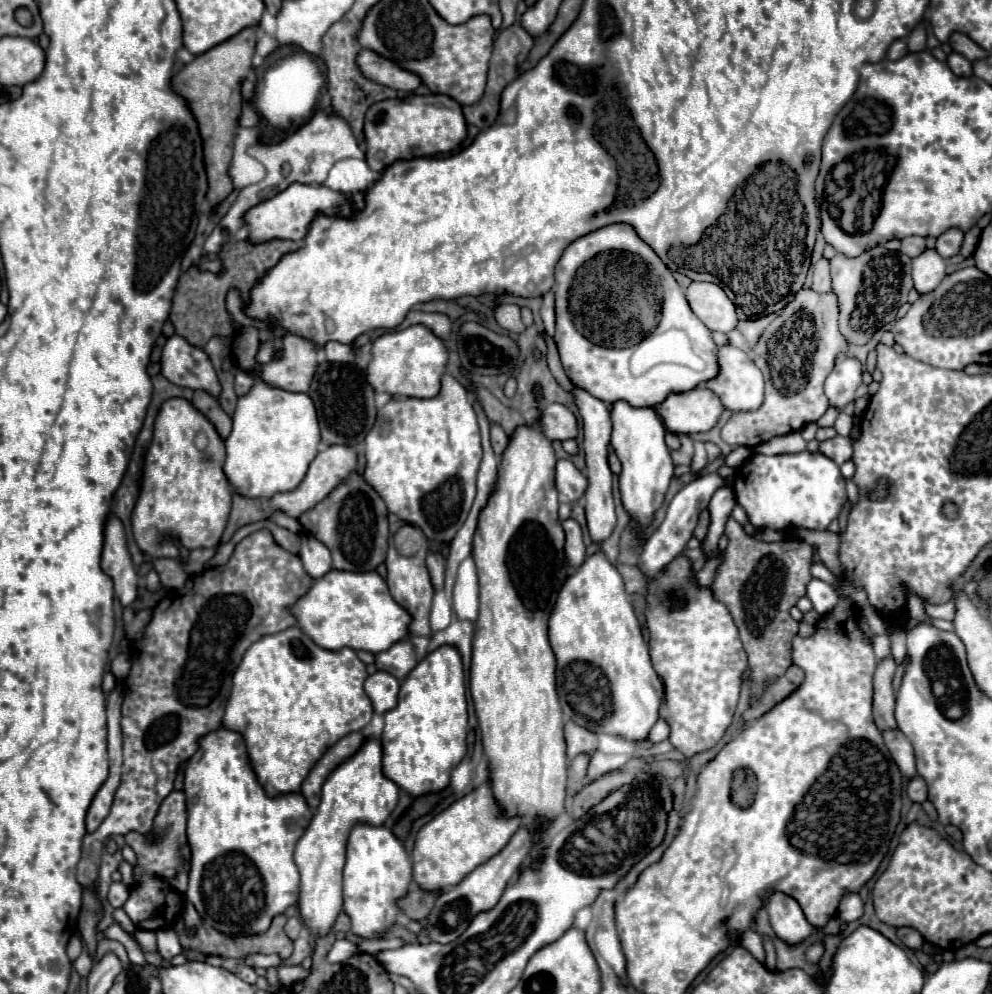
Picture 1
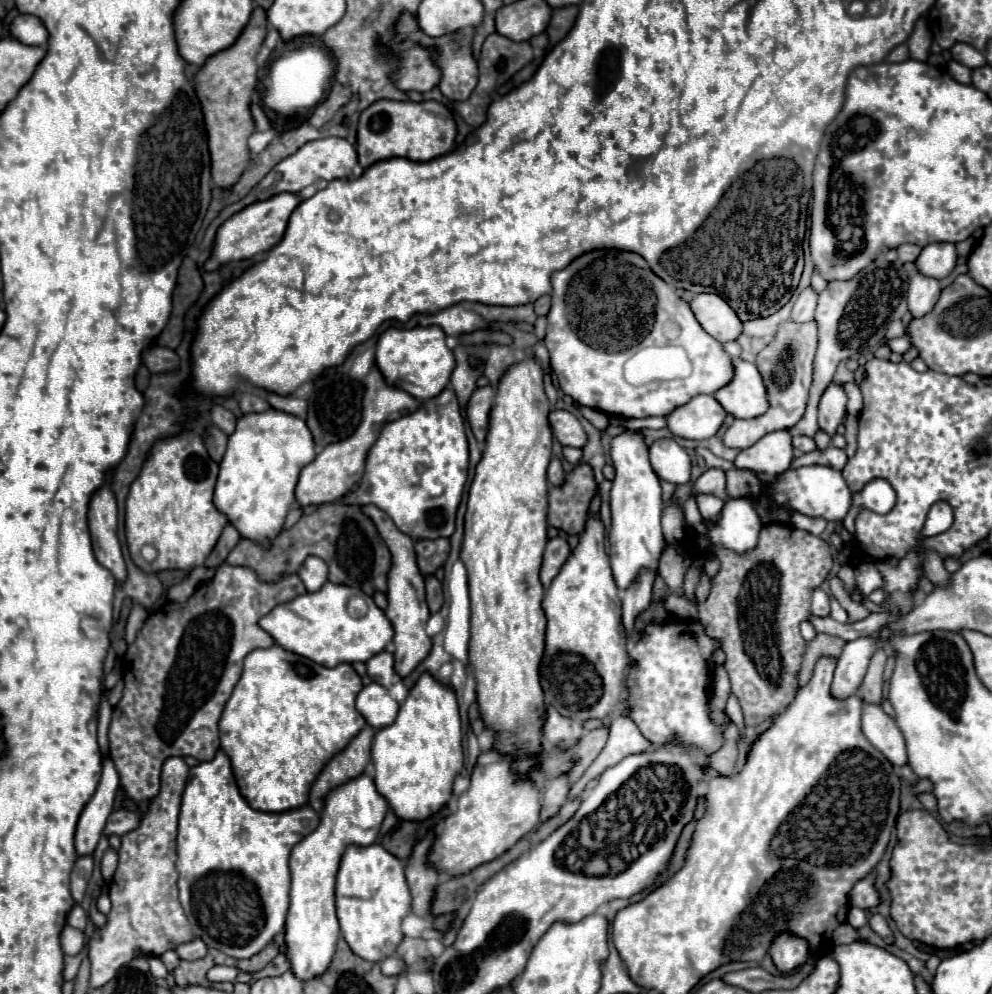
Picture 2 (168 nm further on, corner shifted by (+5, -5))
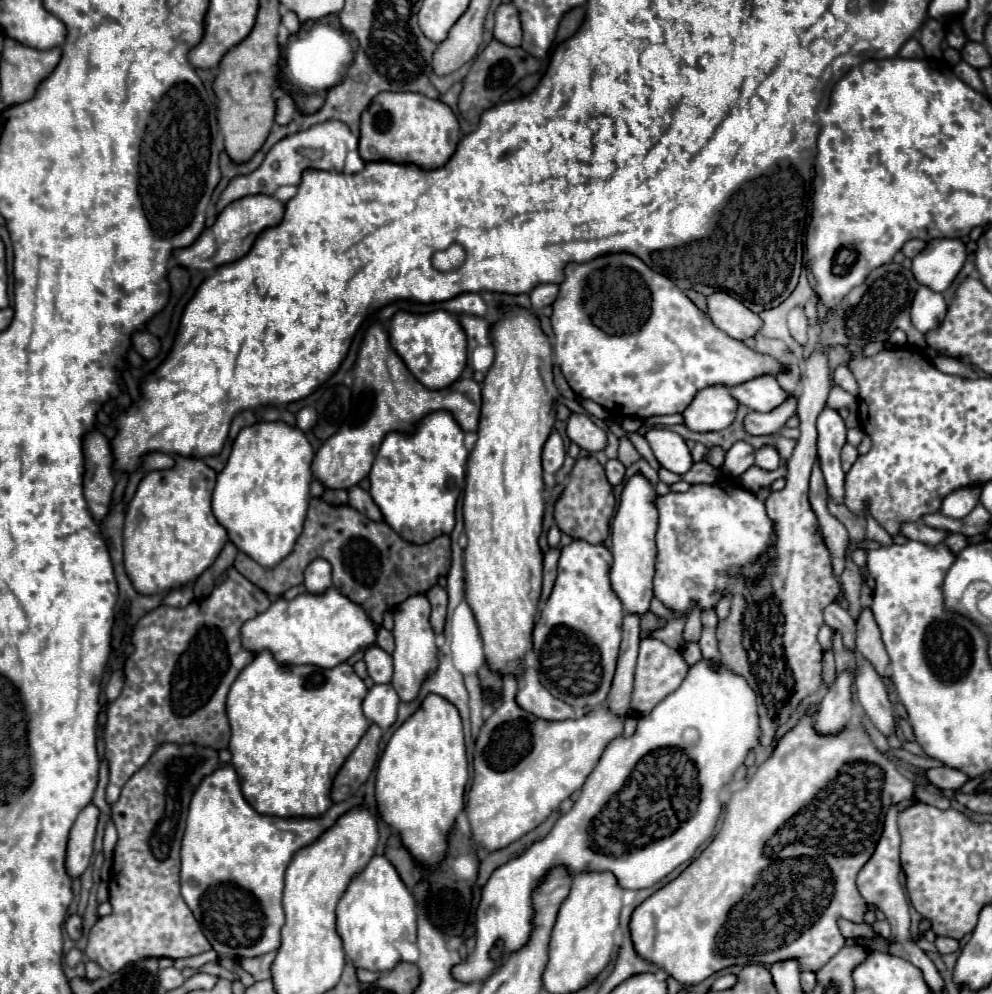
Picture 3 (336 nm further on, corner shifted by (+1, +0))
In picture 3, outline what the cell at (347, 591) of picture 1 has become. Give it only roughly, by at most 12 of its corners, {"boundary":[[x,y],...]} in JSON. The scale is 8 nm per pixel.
{"boundary":[[336,588],[278,598],[242,626],[248,650],[334,668],[376,644]]}

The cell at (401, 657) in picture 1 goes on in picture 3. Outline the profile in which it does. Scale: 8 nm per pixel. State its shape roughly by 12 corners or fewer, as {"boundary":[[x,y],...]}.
{"boundary":[[378,646],[364,654],[376,684],[392,680],[392,656]]}

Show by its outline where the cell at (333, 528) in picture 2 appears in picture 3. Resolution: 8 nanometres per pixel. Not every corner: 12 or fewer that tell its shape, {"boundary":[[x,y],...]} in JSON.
{"boundary":[[312,498],[274,568],[234,568],[280,596],[316,558],[376,624],[448,574],[450,536],[408,544],[386,522]]}

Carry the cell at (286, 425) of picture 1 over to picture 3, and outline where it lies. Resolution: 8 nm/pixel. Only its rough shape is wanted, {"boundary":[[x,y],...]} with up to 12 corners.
{"boundary":[[284,422],[240,430],[214,516],[264,568],[302,532],[314,448]]}

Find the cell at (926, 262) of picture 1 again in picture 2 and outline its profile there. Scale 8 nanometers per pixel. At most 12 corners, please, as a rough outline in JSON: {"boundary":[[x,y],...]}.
{"boundary":[[910,279],[908,309],[914,319],[930,313],[940,297],[936,279]]}

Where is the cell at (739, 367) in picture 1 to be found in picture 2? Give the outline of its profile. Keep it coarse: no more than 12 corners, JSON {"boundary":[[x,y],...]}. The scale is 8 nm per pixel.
{"boundary":[[734,359],[734,379],[714,397],[738,419],[764,415],[756,365]]}

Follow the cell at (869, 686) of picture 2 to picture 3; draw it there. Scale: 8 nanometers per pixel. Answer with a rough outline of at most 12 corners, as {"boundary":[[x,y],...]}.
{"boundary":[[870,610],[856,620],[856,652],[886,676],[890,658]]}

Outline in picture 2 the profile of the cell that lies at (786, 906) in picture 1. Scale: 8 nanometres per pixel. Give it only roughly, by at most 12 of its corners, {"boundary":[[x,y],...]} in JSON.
{"boundary":[[784,933],[772,943],[780,975],[806,963],[808,943]]}

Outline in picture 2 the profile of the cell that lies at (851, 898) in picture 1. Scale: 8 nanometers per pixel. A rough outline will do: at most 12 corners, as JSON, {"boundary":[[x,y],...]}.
{"boundary":[[850,907],[846,921],[860,929],[868,923],[866,913]]}

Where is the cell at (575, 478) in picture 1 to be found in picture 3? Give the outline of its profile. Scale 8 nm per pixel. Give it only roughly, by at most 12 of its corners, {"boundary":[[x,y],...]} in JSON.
{"boundary":[[552,432],[542,454],[544,472],[556,474],[564,464],[562,438]]}

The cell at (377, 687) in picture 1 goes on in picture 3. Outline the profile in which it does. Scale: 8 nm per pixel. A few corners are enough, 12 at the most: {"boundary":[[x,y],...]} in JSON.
{"boundary":[[374,684],[364,716],[382,730],[396,722],[400,698],[390,684]]}

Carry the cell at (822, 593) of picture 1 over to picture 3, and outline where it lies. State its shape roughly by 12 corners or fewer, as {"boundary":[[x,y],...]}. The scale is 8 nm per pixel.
{"boundary":[[840,604],[824,608],[824,622],[854,650],[856,622]]}

